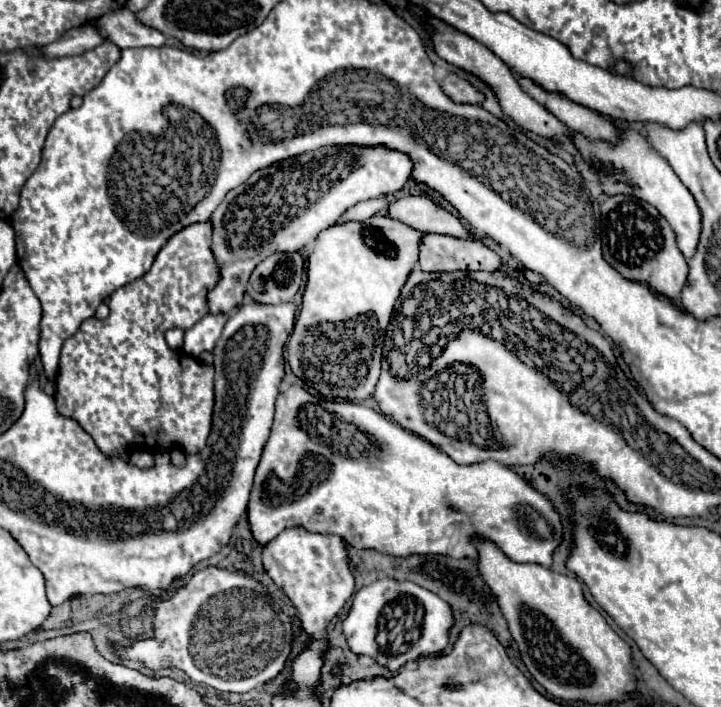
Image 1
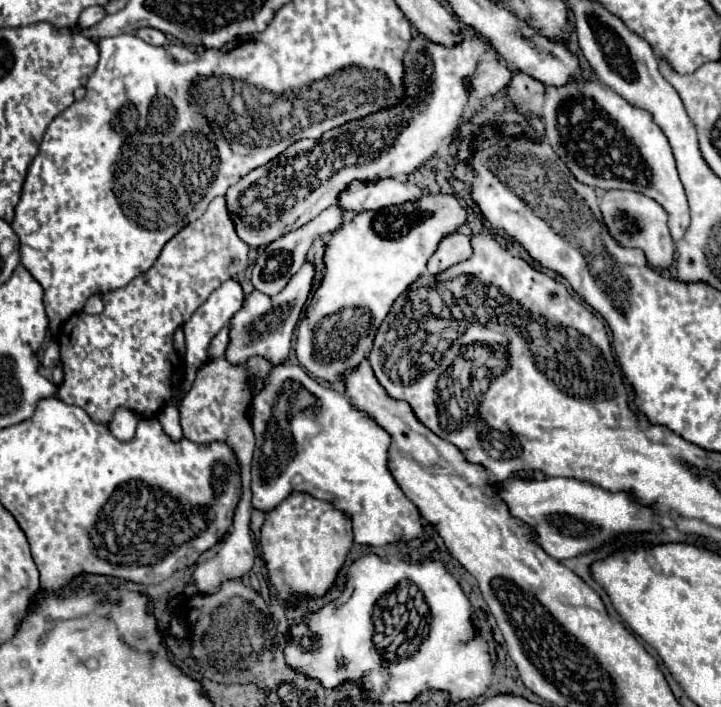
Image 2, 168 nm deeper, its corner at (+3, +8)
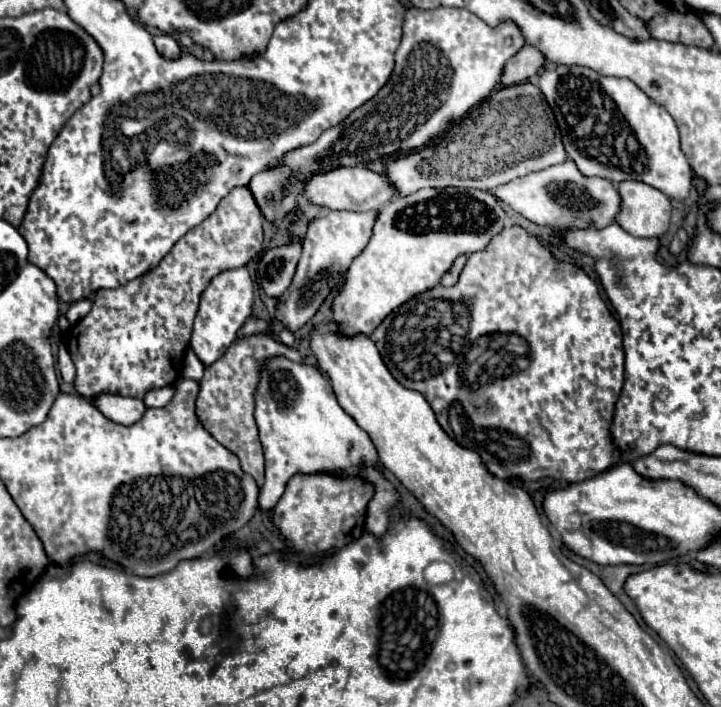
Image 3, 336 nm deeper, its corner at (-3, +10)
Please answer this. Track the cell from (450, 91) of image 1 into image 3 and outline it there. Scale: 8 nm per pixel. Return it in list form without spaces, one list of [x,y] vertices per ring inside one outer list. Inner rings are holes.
[[[524,45],[506,63],[506,67],[502,71],[502,77],[500,77],[500,87],[518,85],[518,83],[524,83],[524,81],[532,79],[542,65],[546,65],[546,59],[542,57],[542,53],[538,49],[534,49],[532,45]]]

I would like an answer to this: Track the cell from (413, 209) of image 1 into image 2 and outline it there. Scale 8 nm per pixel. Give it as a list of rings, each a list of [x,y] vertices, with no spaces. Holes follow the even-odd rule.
[[[388,177],[364,183],[364,179],[356,179],[356,183],[348,183],[348,187],[340,191],[336,205],[344,211],[360,213],[360,211],[382,209],[388,205],[414,201],[420,195],[422,195],[420,187],[416,187],[410,181],[398,181],[394,177]]]

